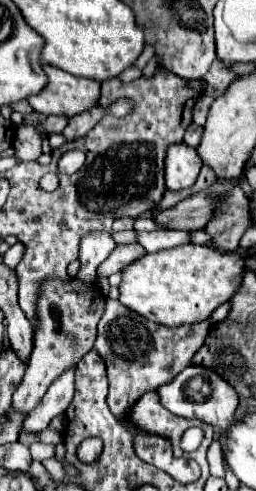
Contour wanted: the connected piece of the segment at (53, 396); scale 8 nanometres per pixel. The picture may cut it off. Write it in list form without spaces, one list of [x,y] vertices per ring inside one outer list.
[[[69,367],[65,373],[61,373],[59,379],[55,379],[51,383],[49,391],[45,393],[45,397],[41,399],[37,409],[33,409],[29,413],[23,427],[29,431],[41,431],[49,425],[49,421],[55,415],[65,413],[65,409],[69,407],[69,403],[73,399],[73,393],[75,393],[73,381],[75,381],[75,367]]]

